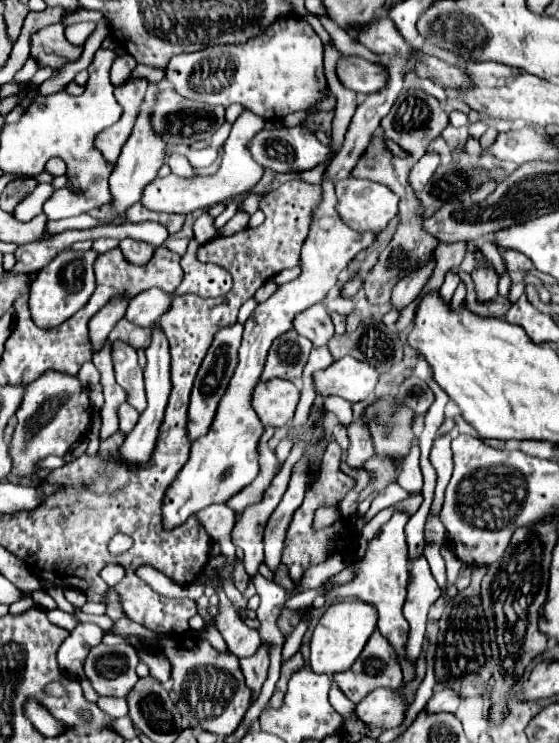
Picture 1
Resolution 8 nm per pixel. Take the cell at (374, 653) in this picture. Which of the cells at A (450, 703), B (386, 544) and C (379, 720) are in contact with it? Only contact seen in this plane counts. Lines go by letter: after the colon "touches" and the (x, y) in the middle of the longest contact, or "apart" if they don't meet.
A: apart
B: touches (395, 650)
C: touches (374, 689)

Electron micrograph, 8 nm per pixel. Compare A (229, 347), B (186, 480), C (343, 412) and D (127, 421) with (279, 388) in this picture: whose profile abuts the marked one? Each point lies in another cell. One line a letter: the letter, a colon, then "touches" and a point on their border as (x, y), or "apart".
A: apart
B: touches (253, 407)
C: apart
D: apart

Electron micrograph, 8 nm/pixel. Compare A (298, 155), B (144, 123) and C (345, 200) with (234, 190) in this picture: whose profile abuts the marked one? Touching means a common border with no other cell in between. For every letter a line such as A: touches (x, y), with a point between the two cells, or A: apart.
A: touches (250, 152)
B: touches (146, 186)
C: apart

